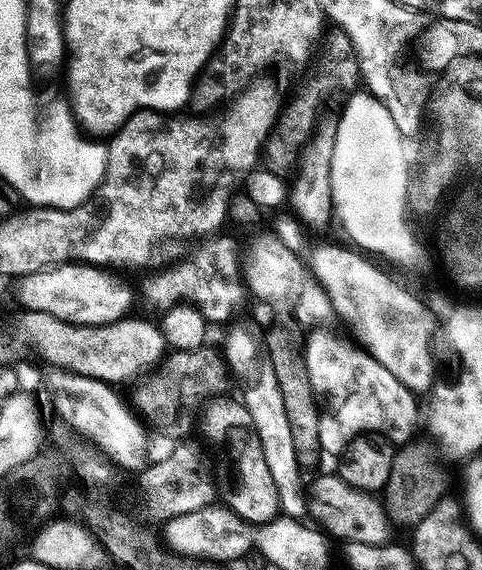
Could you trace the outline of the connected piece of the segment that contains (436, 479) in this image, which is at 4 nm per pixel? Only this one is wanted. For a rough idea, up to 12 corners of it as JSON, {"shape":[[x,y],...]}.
{"shape":[[428,445],[393,452],[382,504],[414,527],[449,496],[448,469]]}

